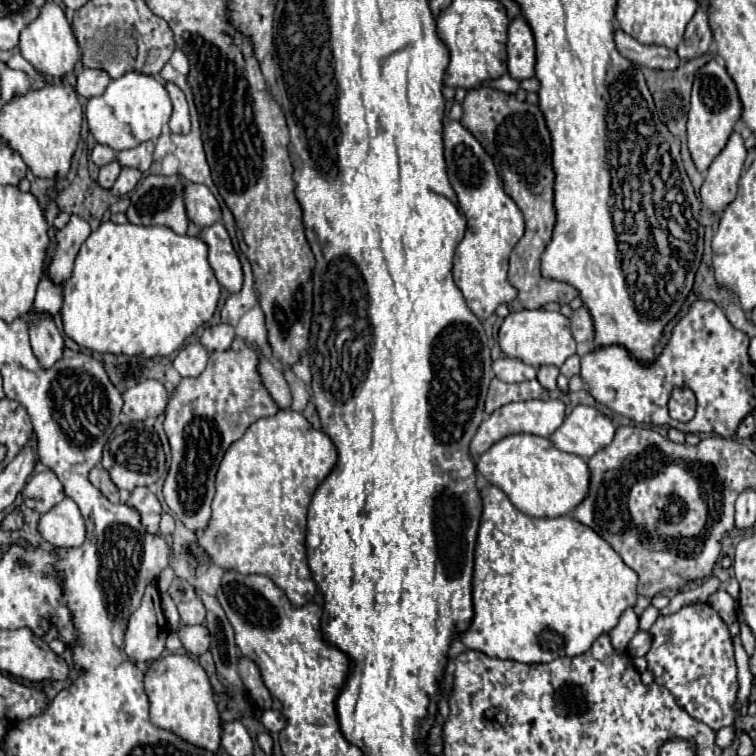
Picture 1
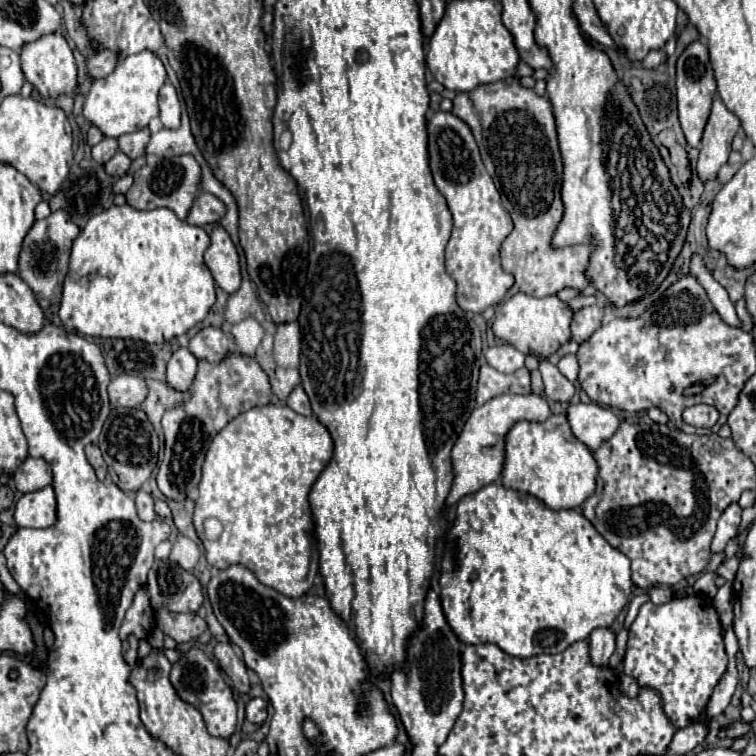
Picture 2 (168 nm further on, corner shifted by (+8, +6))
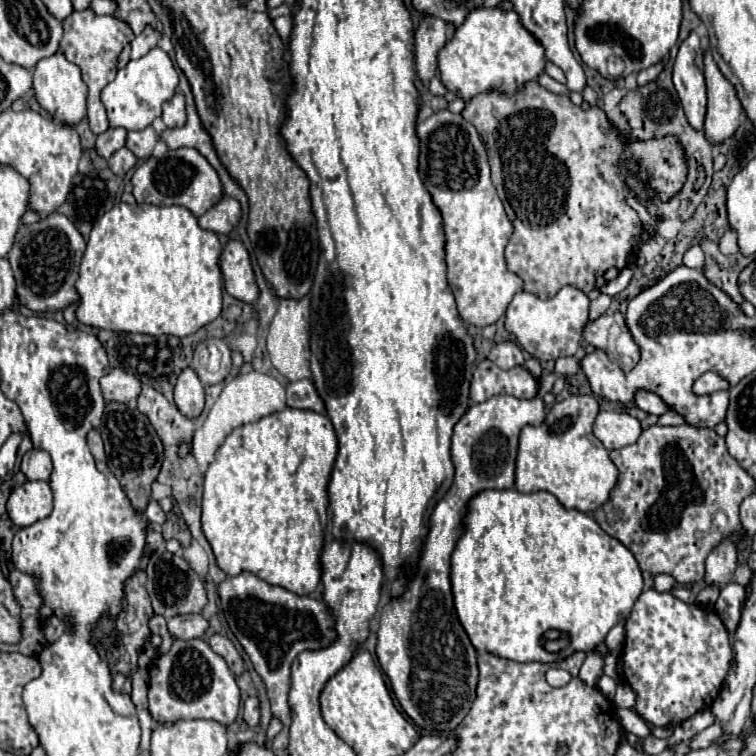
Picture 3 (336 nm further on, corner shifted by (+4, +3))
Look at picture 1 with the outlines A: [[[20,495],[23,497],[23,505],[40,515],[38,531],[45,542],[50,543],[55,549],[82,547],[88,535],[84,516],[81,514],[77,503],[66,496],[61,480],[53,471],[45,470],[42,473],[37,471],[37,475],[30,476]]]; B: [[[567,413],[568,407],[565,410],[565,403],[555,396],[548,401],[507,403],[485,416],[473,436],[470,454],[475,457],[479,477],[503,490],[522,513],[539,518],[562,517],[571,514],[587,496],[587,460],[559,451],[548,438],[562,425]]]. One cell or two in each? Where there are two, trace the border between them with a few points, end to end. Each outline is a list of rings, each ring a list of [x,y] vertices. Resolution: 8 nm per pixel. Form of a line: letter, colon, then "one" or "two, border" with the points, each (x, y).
A: two, border (65, 495), (56, 505), (40, 515)
B: two, border (547, 438), (525, 432), (508, 434), (491, 444), (480, 455), (475, 457)

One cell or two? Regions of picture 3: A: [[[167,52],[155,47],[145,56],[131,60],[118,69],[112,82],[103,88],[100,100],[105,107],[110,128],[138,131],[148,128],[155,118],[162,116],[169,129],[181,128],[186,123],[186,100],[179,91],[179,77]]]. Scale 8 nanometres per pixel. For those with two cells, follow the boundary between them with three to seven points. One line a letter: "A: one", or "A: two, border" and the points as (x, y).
A: two, border (176, 88), (174, 93), (161, 105), (162, 115)

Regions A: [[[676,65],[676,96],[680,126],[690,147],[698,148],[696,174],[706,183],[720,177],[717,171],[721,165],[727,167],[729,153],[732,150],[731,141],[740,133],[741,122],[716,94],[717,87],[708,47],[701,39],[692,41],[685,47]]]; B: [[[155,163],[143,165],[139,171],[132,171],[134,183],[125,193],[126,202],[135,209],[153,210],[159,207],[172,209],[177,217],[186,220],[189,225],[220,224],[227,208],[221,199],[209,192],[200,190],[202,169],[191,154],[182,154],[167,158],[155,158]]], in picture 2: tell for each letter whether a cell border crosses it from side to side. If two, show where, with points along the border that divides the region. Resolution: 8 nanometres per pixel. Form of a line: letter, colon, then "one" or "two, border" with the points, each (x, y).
A: two, border (716, 94), (711, 98), (709, 114), (701, 133), (698, 147)
B: two, border (201, 191), (188, 210), (186, 219)

